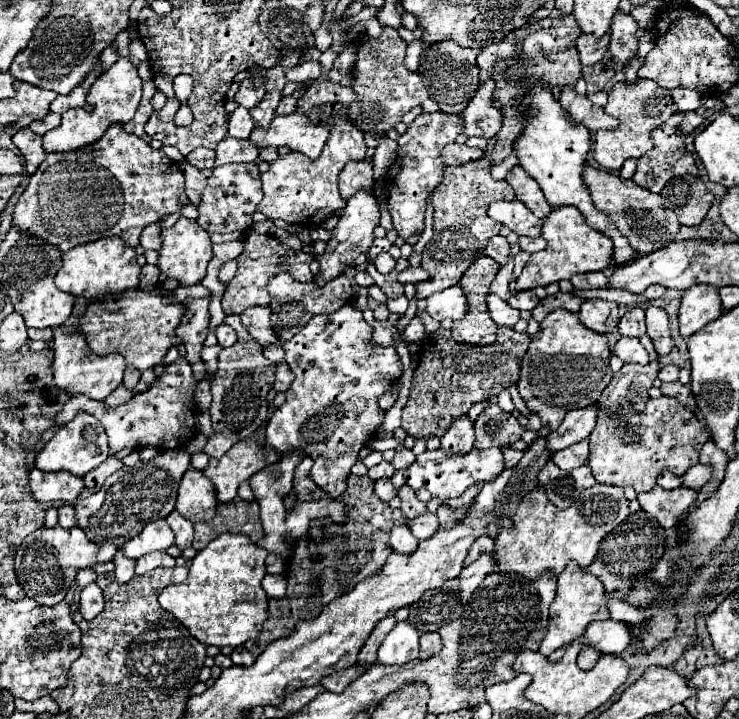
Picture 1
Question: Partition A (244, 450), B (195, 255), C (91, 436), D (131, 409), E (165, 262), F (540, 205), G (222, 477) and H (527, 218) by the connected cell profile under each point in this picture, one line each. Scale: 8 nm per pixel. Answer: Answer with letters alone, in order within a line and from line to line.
A G
B E
C
D
F
H

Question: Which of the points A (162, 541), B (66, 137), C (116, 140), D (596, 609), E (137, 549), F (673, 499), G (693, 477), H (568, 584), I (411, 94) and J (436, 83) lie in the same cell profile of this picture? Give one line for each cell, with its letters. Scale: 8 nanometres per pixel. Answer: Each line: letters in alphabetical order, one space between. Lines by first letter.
A E
B
C
D H
F
G
I
J

